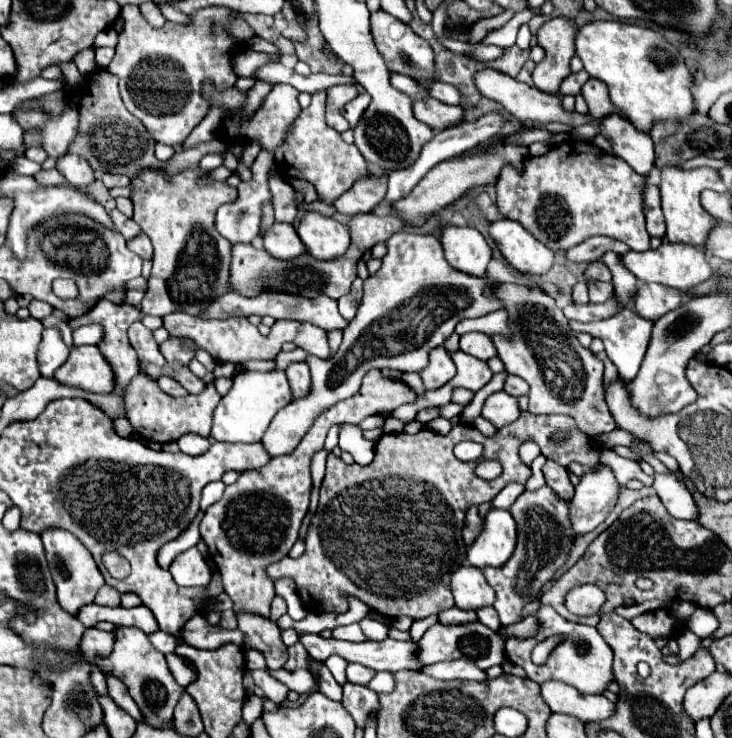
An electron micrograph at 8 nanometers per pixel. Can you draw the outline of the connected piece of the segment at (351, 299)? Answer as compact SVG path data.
M355 278L353 286L351 286L351 292L343 298L339 298L339 314L345 318L345 320L353 320L359 304L361 304L361 298L363 298L363 280L361 278Z

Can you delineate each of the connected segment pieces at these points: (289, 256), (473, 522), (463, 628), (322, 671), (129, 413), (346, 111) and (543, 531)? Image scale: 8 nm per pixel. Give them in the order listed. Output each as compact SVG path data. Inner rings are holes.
M273 224L271 230L263 238L265 250L279 260L293 260L307 252L307 246L299 240L299 234L295 234L295 228L291 224Z
M471 506L467 510L467 518L465 518L465 528L463 528L463 540L467 546L471 546L471 542L479 536L479 532L483 530L481 526L481 518L477 512L477 506Z
M479 622L473 624L461 624L461 626L443 626L435 624L425 632L425 636L417 642L417 652L415 652L419 664L435 664L435 662L445 662L445 660L469 660L477 668L487 670L491 666L503 664L505 660L505 642L497 636L497 632L485 628Z
M309 656L309 668L313 668L313 670L317 672L319 690L321 690L327 698L331 698L331 700L341 700L341 686L335 682L335 678L333 678L331 672L325 668L325 664Z
M139 372L139 376L135 376L135 380L127 386L123 398L125 398L125 416L129 418L133 428L143 438L155 440L155 442L173 442L185 432L195 432L195 434L207 438L209 430L211 430L211 414L221 400L213 382L209 382L207 392L201 392L199 396L189 394L185 398L173 398L159 388L155 378L147 376L143 372Z
M359 94L355 100L351 100L349 104L345 104L343 106L343 110L341 110L341 114L345 116L345 120L351 124L351 128L355 128L355 124L357 124L357 120L361 118L361 114L365 112L365 108L369 106L369 96L367 94Z
M549 486L535 492L523 492L511 506L511 516L517 522L517 548L503 568L485 568L483 574L497 598L493 608L499 612L501 624L515 624L523 608L541 592L543 584L553 580L553 574L567 562L573 548L573 524L569 518L569 504L561 500Z

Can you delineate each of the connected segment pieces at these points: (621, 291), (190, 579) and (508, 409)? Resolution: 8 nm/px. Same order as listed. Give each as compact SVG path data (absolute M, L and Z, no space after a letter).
M611 252L611 254L605 254L601 260L609 266L609 270L611 270L611 274L613 274L613 286L615 286L617 294L619 294L623 300L625 300L629 294L633 294L635 288L637 288L637 278L635 278L633 272L629 272L629 270L623 266L623 262L619 260L619 256Z
M193 546L181 552L169 566L169 572L177 586L207 586L211 580L211 570L203 554Z
M499 390L495 394L491 394L485 404L483 404L483 412L481 416L485 420L489 420L495 428L503 428L507 424L511 424L513 420L517 420L519 416L519 406L517 406L517 398L509 396L507 392Z

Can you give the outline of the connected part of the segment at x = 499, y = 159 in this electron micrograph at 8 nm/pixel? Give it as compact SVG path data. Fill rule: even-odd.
M503 144L503 146L495 146L495 148L487 150L485 154L477 154L477 156L471 156L471 158L451 158L451 160L445 160L445 162L437 164L435 168L431 168L427 172L427 176L411 190L411 194L405 196L403 200L395 202L393 206L401 212L401 218L405 220L405 224L419 226L431 214L435 214L437 210L441 210L443 206L459 200L469 188L497 180L499 168L503 164L507 164L507 162L509 164L523 164L523 156L527 156L527 154L529 154L529 150L523 148L523 146Z

